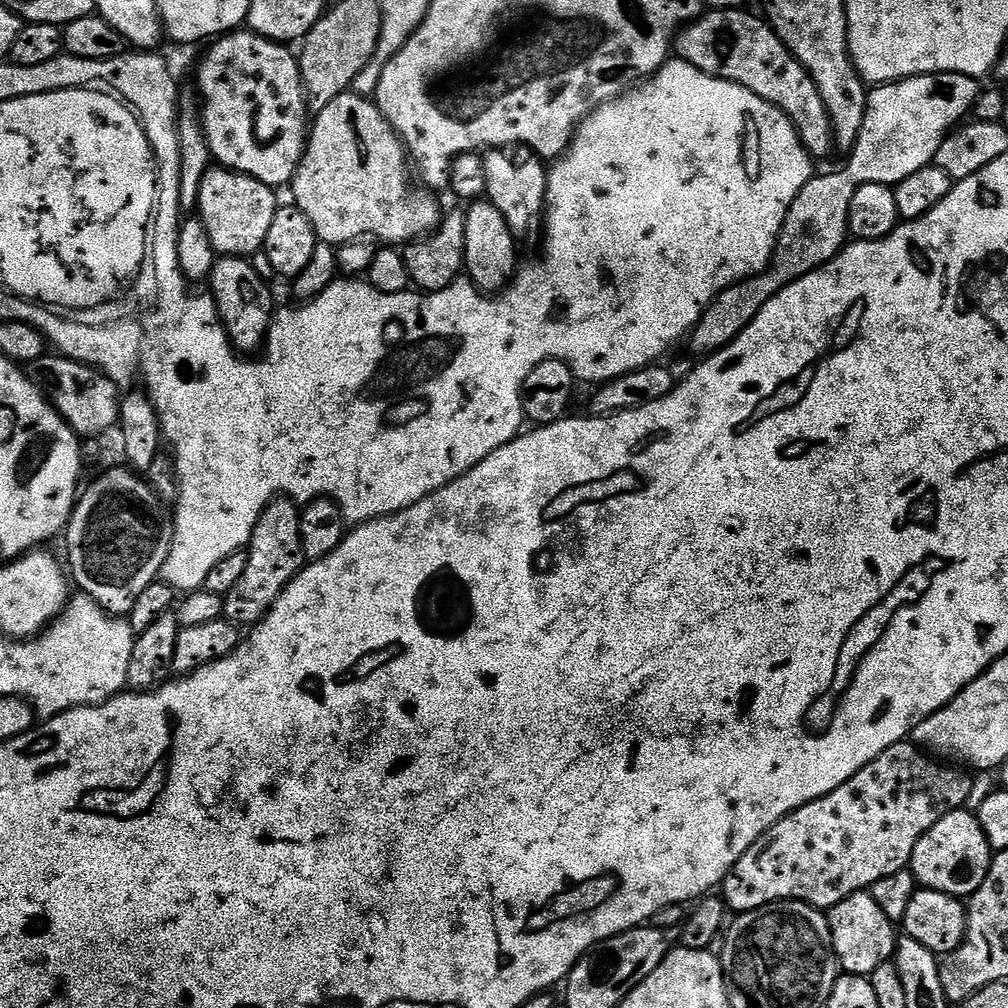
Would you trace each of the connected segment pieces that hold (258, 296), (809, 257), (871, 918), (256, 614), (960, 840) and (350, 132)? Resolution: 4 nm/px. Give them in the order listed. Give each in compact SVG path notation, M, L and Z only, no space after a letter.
M220 256L210 277L211 284L210 295L216 303L216 310L228 332L232 347L241 354L255 353L252 351L255 348L257 351L264 344L274 315L269 281L258 276L251 259L243 256Z
M938 72L931 76L908 76L904 80L898 80L890 84L881 84L873 87L868 94L866 106L866 118L862 130L858 134L858 142L850 153L852 161L845 172L832 172L829 176L813 175L806 186L794 198L786 218L782 222L780 237L776 240L776 250L772 254L772 262L757 276L750 276L747 280L741 280L738 284L732 284L724 289L722 299L717 298L708 305L708 309L702 314L702 318L692 329L690 341L692 348L697 352L697 357L707 358L713 352L719 352L728 343L738 338L746 326L750 326L752 319L760 313L762 306L770 302L786 286L790 286L795 280L800 280L806 274L810 274L823 264L834 260L840 249L845 247L848 235L848 211L850 210L850 198L854 198L857 188L862 184L886 184L895 186L902 182L902 178L910 178L914 170L922 170L929 167L935 161L942 142L971 113L974 102L982 90L982 84L977 77L963 76L957 72Z
M871 891L855 892L842 902L827 909L828 925L832 945L836 951L837 965L849 976L871 977L878 966L889 963L896 955L898 928L882 914L878 902L874 902Z
M277 496L260 512L258 522L248 539L248 561L242 579L224 597L223 619L237 626L255 626L272 609L288 583L300 573L306 561L300 533L300 508L295 500Z
M975 811L948 812L914 846L910 871L916 875L917 885L933 888L942 894L967 898L982 886L988 868L992 865L994 849L988 844L986 834Z
M349 90L323 105L317 112L320 113L317 116L315 113L311 121L308 143L290 191L296 199L293 200L295 207L300 208L306 218L310 218L310 226L314 226L319 243L339 246L349 244L351 240L375 238L384 246L404 246L439 227L442 219L439 202L432 197L435 195L431 191L415 192L412 189L408 181L410 157L403 139L369 97Z

